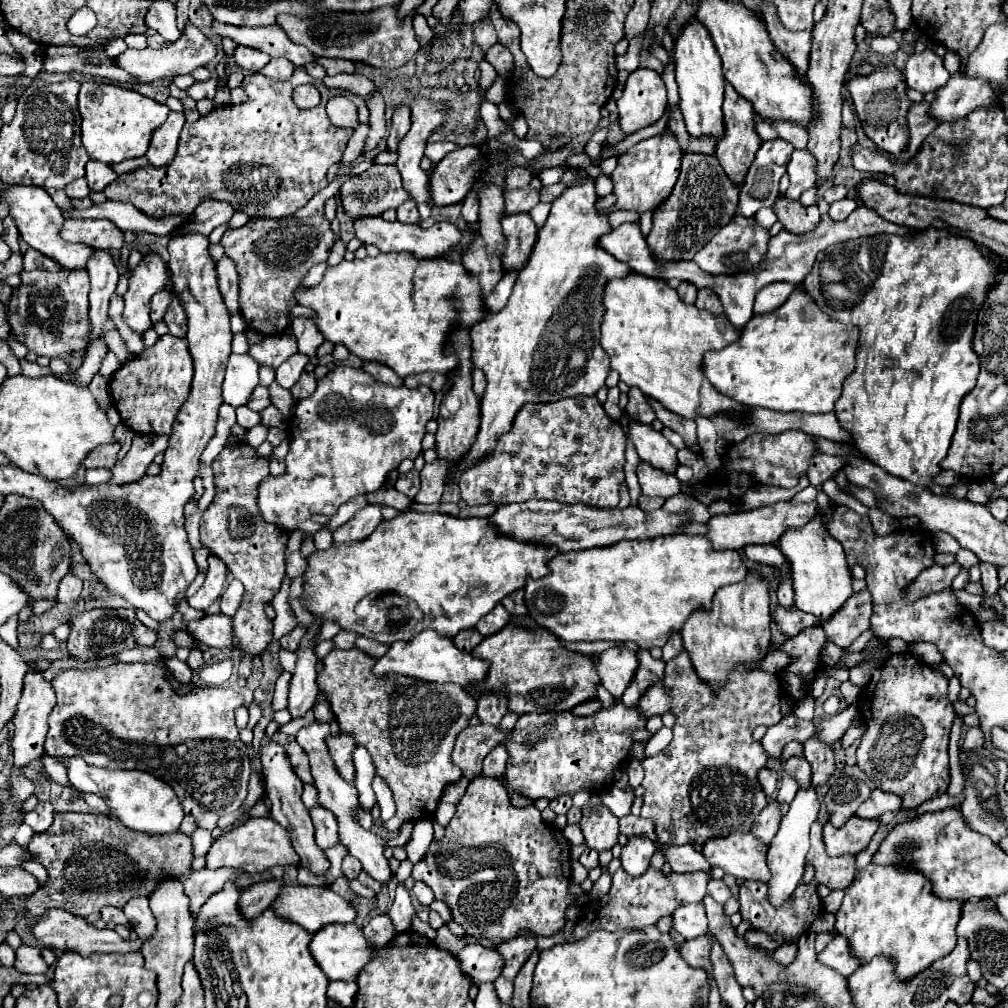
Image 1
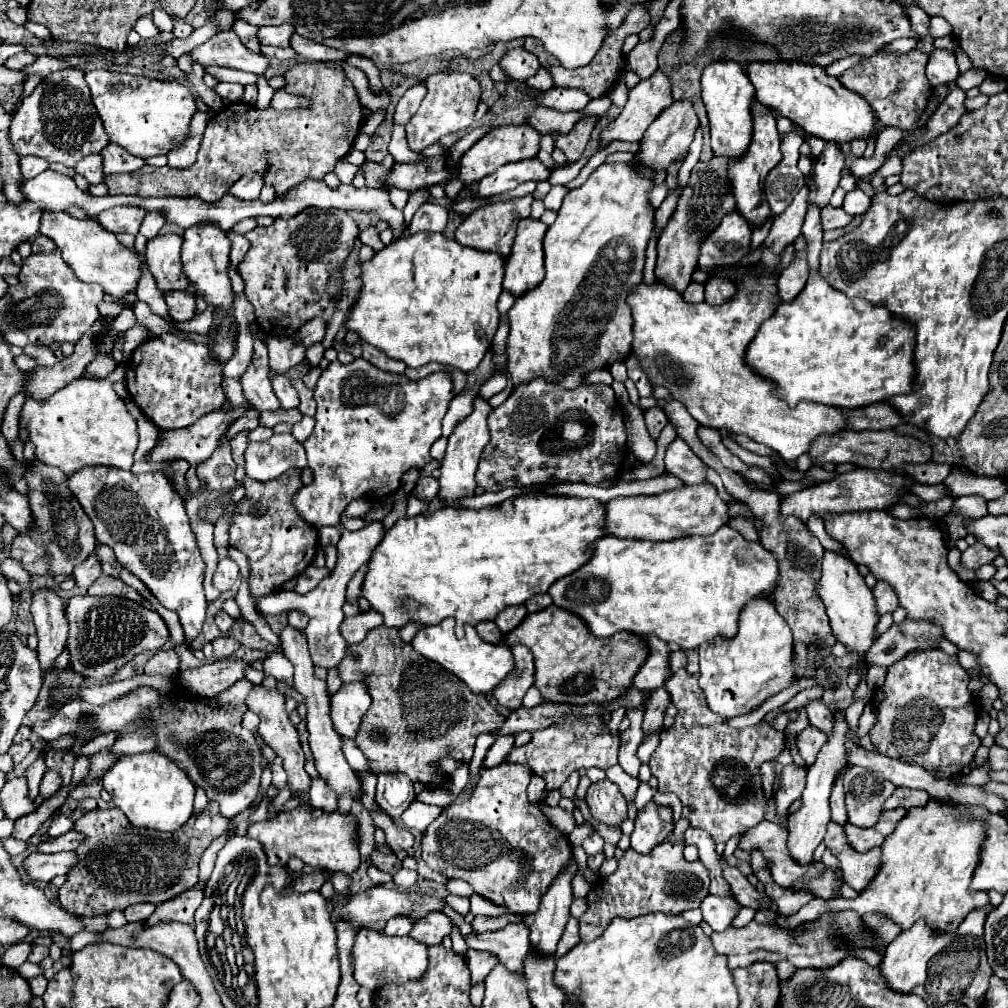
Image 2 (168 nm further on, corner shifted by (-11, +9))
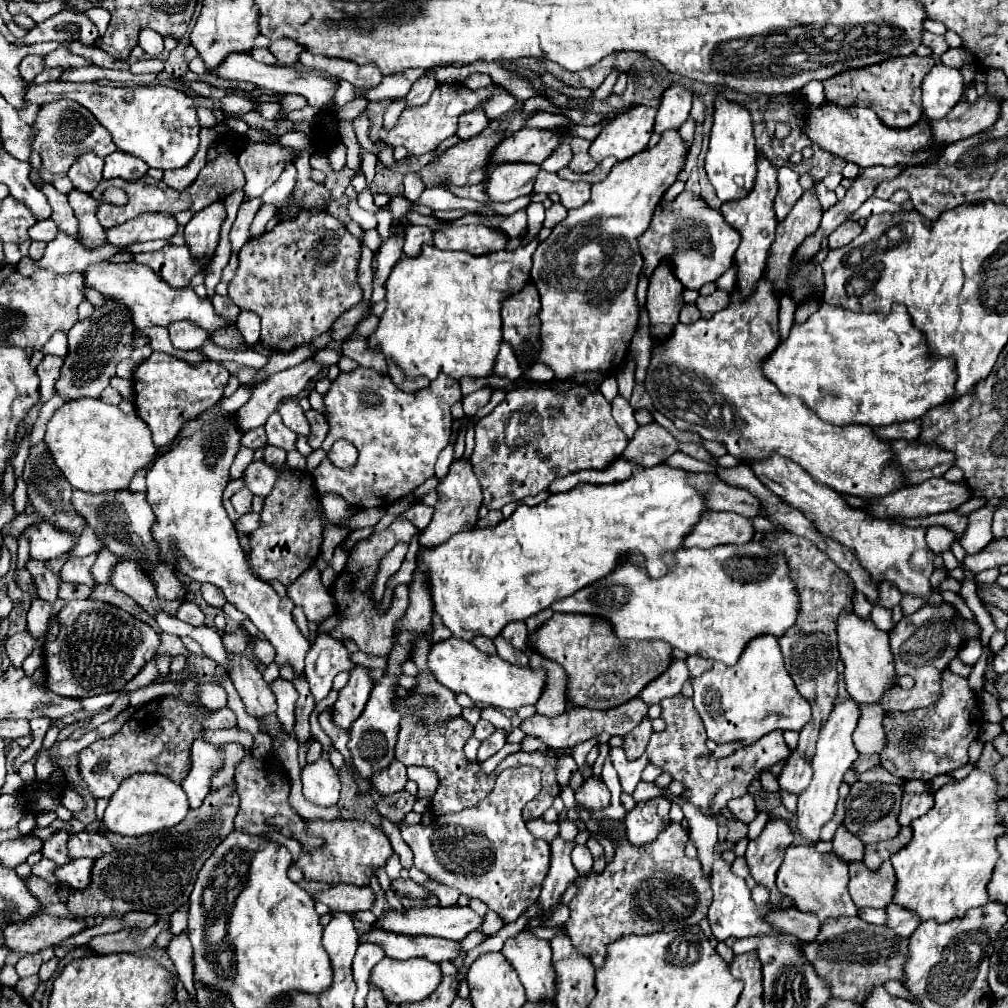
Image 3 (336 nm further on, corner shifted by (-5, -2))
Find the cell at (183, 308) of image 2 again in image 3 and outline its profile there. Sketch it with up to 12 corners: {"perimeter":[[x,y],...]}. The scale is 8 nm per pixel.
{"perimeter":[[189,321],[169,327],[175,349],[193,351],[207,341],[207,333]]}

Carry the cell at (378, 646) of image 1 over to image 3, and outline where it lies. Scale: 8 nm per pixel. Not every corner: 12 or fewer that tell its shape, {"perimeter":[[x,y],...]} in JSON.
{"perimeter":[[439,615],[433,617],[431,643],[451,637]]}

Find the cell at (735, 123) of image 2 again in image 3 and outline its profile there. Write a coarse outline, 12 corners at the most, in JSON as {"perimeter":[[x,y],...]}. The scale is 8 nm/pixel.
{"perimeter":[[715,99],[705,171],[721,203],[755,185],[745,107]]}

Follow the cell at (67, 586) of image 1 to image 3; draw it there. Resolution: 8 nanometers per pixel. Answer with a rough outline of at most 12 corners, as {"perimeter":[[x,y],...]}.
{"perimeter":[[97,555],[69,557],[61,581],[95,587],[91,567]]}

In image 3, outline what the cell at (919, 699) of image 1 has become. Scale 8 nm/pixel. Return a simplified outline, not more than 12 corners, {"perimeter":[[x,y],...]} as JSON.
{"perimeter":[[945,669],[933,707],[889,713],[881,765],[931,781],[967,763],[983,713]]}

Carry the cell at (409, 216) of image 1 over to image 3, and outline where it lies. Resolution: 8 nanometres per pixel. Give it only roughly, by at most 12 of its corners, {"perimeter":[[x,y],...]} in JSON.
{"perimeter":[[411,225],[405,231],[403,253],[419,255],[433,243],[429,227]]}

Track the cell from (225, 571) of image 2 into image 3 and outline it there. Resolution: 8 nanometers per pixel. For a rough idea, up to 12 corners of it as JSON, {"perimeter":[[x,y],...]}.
{"perimeter":[[201,585],[201,595],[209,605],[221,609],[227,603],[219,587]]}

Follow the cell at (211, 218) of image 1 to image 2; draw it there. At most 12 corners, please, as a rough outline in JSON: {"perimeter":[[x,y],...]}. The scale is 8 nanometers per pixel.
{"perimeter":[[259,174],[243,176],[229,188],[239,200],[257,200],[263,188]]}

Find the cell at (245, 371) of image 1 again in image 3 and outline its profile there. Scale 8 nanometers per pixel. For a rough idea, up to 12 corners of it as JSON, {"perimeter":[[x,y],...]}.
{"perimeter":[[279,413],[267,419],[269,445],[295,451],[297,435],[283,425]]}

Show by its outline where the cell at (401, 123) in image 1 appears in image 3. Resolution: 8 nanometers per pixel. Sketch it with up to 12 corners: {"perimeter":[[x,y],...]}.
{"perimeter":[[429,69],[407,93],[407,107],[429,101],[437,87],[435,71]]}

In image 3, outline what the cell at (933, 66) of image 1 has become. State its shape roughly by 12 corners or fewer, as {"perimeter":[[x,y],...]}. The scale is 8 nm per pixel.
{"perimeter":[[935,65],[923,79],[923,109],[937,121],[955,107],[965,81]]}

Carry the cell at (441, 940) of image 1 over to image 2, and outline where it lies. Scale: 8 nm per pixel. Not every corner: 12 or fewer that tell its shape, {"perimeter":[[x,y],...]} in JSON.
{"perimeter":[[453,894],[447,904],[464,917],[470,912],[466,897]]}

